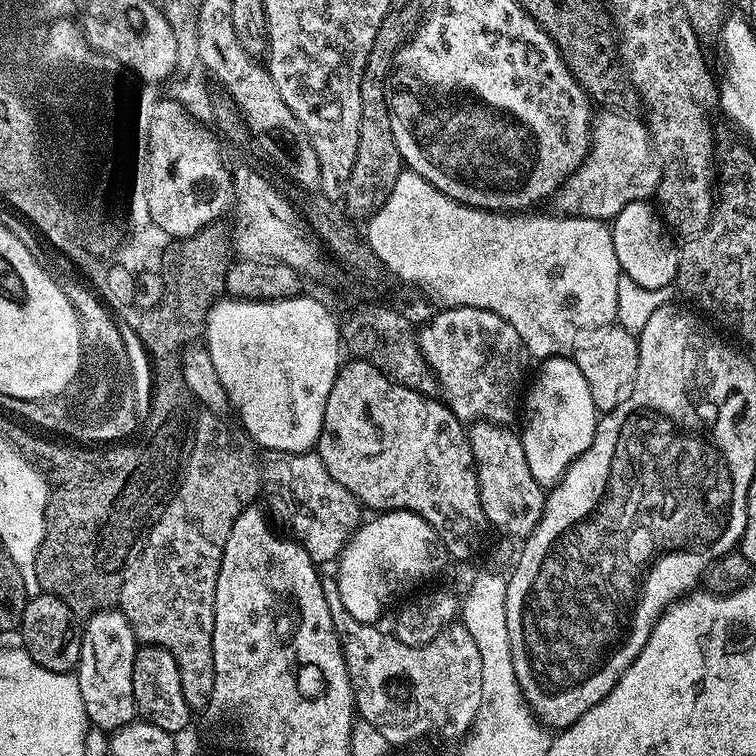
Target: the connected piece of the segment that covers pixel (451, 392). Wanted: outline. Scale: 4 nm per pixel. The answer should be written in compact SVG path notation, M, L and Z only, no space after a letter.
M444 308L424 329L419 329L418 339L422 354L440 384L443 403L447 404L459 420L508 426L515 416L517 419L516 403L521 403L522 389L525 387L526 349L522 338L518 338L518 330L514 330L510 322L481 308Z

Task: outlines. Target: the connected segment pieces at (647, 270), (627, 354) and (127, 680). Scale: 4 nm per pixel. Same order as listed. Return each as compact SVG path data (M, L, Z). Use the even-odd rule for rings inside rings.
M647 201L628 203L623 207L611 223L612 237L614 238L614 250L618 256L621 273L630 277L636 284L648 289L660 289L670 286L676 279L679 249L673 244L673 237L667 230L663 219L657 209Z
M616 322L579 332L574 345L574 359L583 377L586 378L587 385L590 386L590 395L597 413L612 412L618 406L622 406L626 398L630 398L638 378L639 357L639 339Z
M105 610L87 617L82 628L80 662L75 675L82 690L88 723L93 729L101 728L104 734L111 734L137 719L132 681L137 647L136 635L123 612Z

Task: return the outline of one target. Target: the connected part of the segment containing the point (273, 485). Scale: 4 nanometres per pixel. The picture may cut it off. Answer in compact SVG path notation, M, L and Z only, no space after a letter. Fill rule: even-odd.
M315 451L280 454L267 461L262 472L262 484L272 495L278 511L292 527L291 535L310 554L318 566L337 559L362 523L362 505L342 482L334 482Z

